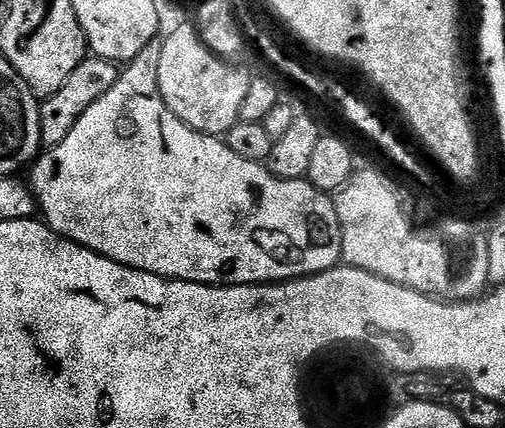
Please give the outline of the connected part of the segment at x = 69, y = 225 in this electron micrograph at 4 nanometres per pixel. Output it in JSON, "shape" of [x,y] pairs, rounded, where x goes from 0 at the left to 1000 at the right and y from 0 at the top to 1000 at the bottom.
{"shape":[[[315,96],[287,105],[287,114],[279,114],[279,124],[271,124],[271,133],[250,150],[248,171],[238,173],[236,189],[224,199],[224,208],[208,217],[200,236],[184,236],[184,245],[176,245],[168,264],[160,264],[145,301],[137,301],[137,320],[129,320],[121,339],[87,350],[61,383],[57,435],[69,453],[83,519],[127,558],[143,558],[147,568],[174,577],[210,605],[222,605],[273,633],[315,643],[321,652],[487,671],[523,661],[564,661],[572,652],[602,652],[606,643],[634,643],[640,633],[655,631],[679,603],[679,556],[661,463],[653,453],[630,446],[608,418],[549,414],[529,397],[523,383],[469,367],[469,357],[461,357],[461,348],[453,348],[440,322],[382,306],[374,292],[352,285],[347,271],[333,262],[323,234],[307,227],[315,220],[315,145],[321,112],[323,103]]]}

